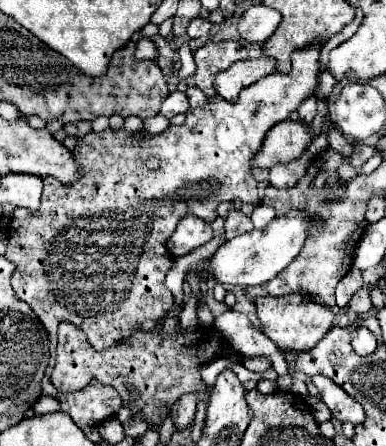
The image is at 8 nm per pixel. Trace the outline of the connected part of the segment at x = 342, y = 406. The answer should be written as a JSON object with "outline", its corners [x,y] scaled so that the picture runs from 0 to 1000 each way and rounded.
{"outline":[[[816,841],[811,859],[826,872],[826,886],[832,886],[837,904],[852,913],[858,930],[873,944],[883,944],[883,948],[909,944],[915,953],[930,953],[930,948],[946,944],[940,913],[909,886],[899,886],[873,859],[863,859],[858,850],[847,850],[837,841]]]}

